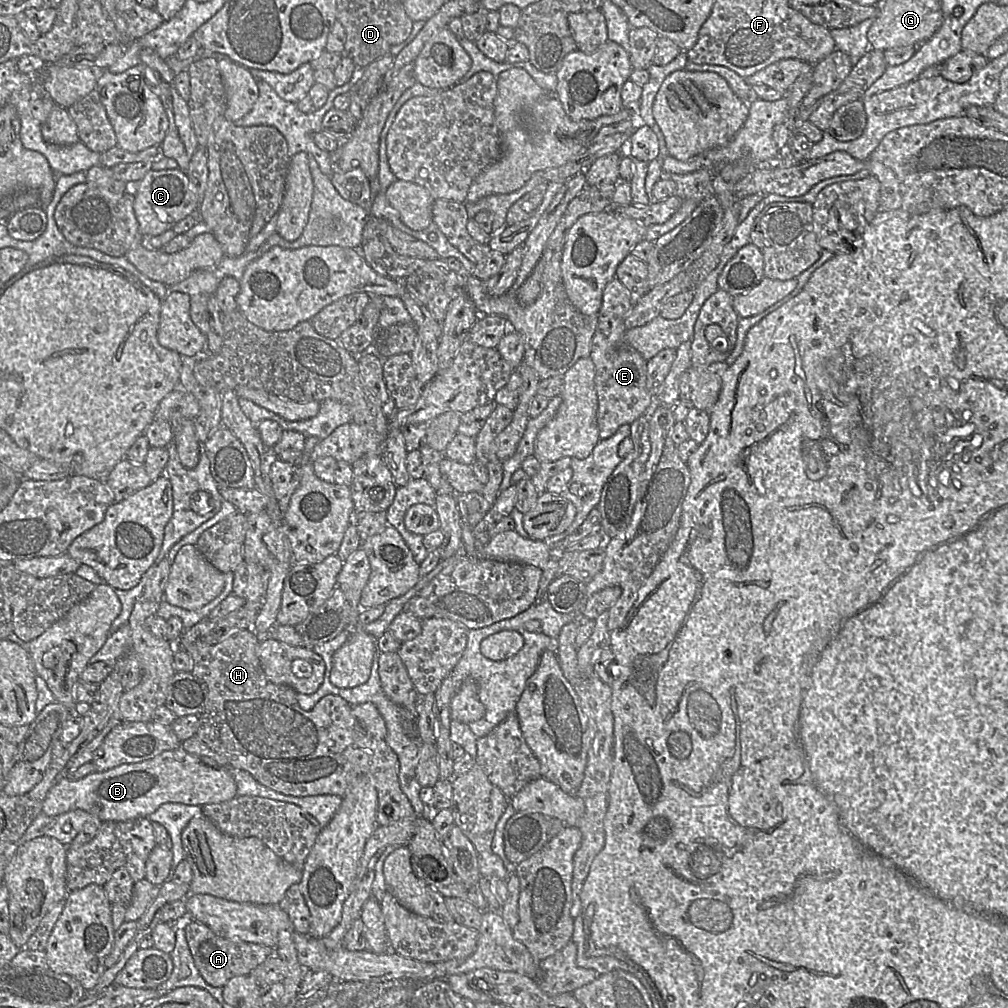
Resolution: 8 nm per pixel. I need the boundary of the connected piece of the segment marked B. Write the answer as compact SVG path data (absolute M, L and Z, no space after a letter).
M181 746L142 762L121 764L103 772L93 772L78 780L61 778L49 790L42 813L57 816L82 809L102 822L127 821L148 817L165 803L203 806L228 801L237 796L237 784L232 771L214 768Z

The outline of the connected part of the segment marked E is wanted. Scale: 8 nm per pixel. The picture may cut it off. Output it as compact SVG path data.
M614 278L604 288L601 308L597 312L597 328L591 340L590 357L595 365L597 393L597 426L600 439L613 436L620 426L631 424L655 404L655 396L648 390L647 360L633 347L623 342L624 321L634 303L634 294Z

